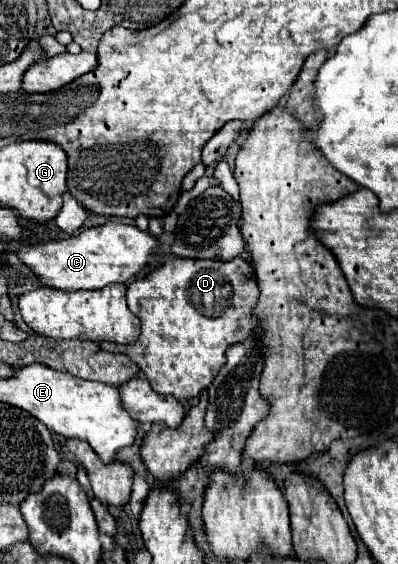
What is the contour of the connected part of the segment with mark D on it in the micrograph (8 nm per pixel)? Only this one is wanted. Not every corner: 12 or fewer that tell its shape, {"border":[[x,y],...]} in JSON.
{"border":[[171,257],[127,287],[125,353],[197,397],[247,339],[251,263]]}

